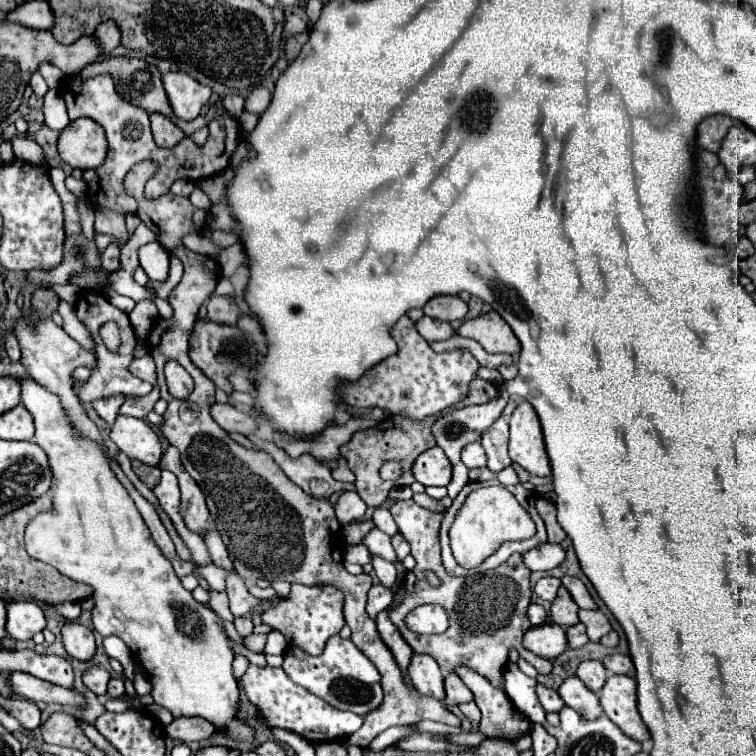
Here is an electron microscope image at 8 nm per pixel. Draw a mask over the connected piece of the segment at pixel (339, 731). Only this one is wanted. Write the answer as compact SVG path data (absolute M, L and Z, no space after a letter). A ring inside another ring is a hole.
M249 666L247 672L241 676L239 686L243 688L245 696L267 714L267 722L271 728L285 728L293 730L295 734L301 734L309 742L339 742L343 738L349 738L359 726L363 724L363 716L357 716L353 712L343 712L333 706L329 706L319 696L311 694L307 688L297 686L283 668L273 666Z

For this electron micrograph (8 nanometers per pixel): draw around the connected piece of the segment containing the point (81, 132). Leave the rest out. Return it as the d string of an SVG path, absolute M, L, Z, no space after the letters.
M89 118L73 120L59 136L59 156L73 168L99 168L107 156L105 130Z

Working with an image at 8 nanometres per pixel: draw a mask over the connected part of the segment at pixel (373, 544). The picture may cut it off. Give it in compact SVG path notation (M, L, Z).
M371 530L371 534L367 534L367 538L363 540L363 544L367 544L369 546L369 552L371 554L375 554L375 556L381 556L383 560L387 560L387 562L391 562L391 564L397 564L399 562L399 558L395 556L395 550L393 550L393 546L391 546L391 538L385 534L385 532L381 532L381 530Z

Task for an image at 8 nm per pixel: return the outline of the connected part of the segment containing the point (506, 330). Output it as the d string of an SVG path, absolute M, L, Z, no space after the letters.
M495 310L481 314L477 318L465 320L459 326L457 334L477 340L487 352L507 352L511 356L517 356L521 350L517 336Z

